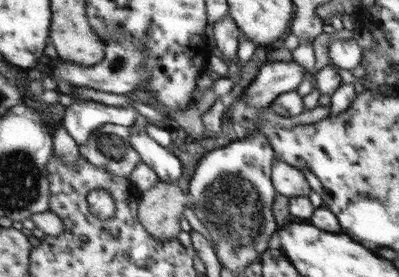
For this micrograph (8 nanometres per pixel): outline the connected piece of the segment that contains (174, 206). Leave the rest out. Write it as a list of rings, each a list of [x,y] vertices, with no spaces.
[[[156,181],[156,184],[139,194],[139,222],[156,240],[168,240],[180,232],[178,220],[184,209],[192,210],[174,182]]]

